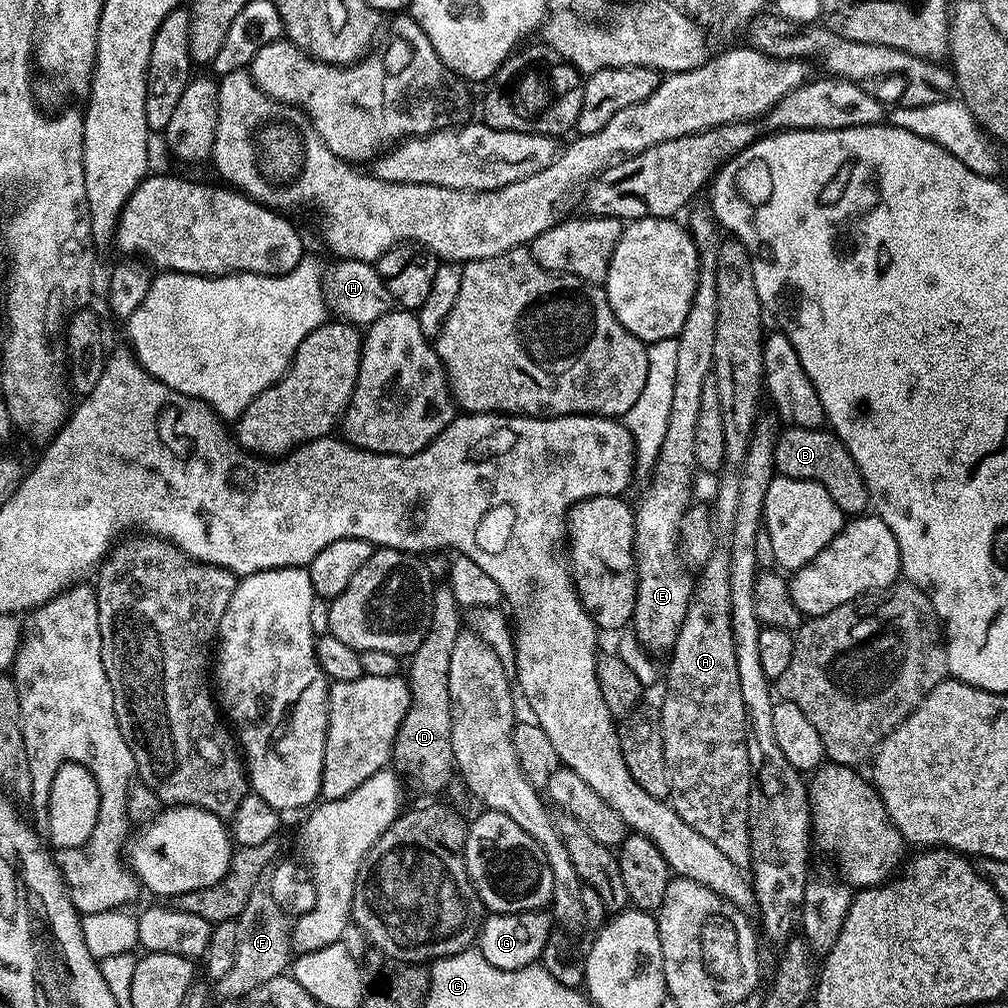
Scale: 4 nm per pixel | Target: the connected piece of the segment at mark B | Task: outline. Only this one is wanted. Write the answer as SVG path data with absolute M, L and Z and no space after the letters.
M788 426L784 433L776 436L774 446L774 462L777 473L781 476L813 480L821 484L838 502L845 514L864 514L869 511L868 487L854 462L854 458L846 450L846 446L838 439L835 432L819 428L797 428Z

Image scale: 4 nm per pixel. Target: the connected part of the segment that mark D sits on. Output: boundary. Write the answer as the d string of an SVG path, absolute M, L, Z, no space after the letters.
M437 587L432 593L432 617L426 630L426 638L422 638L418 650L412 653L406 664L406 679L412 697L410 710L406 710L406 718L402 718L402 726L392 747L392 760L401 773L409 772L412 776L420 776L420 788L424 792L440 792L451 782L452 776L454 780L448 675L450 654L462 630L460 613L462 608L457 604L450 588Z

